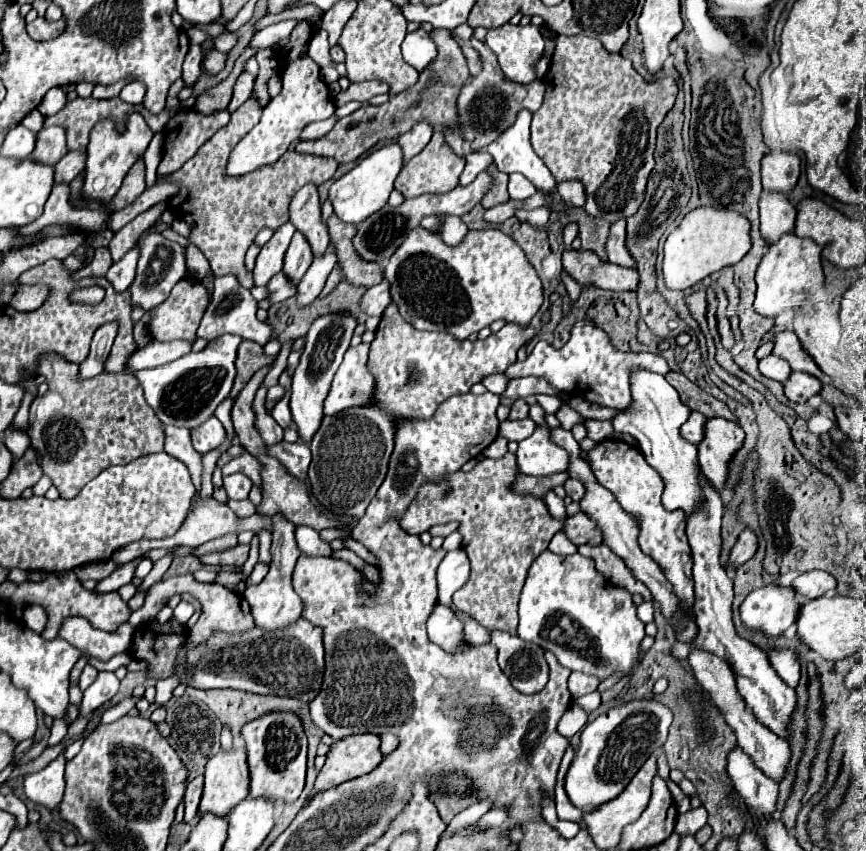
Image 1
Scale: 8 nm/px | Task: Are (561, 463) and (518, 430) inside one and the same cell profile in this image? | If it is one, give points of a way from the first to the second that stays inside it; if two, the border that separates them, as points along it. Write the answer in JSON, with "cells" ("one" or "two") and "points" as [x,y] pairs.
{"cells":"two","points":[[519,443],[521,441],[524,441],[525,439],[528,439],[536,431],[537,424],[535,423],[535,421],[533,421],[533,418],[529,416]]}

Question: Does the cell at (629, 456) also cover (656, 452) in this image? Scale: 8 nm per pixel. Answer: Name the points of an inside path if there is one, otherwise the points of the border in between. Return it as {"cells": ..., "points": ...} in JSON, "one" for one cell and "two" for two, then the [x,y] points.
{"cells":"two","points":[[635,445],[641,451],[642,456],[645,457],[647,463],[653,467],[654,472],[657,472],[658,476],[662,479]]}

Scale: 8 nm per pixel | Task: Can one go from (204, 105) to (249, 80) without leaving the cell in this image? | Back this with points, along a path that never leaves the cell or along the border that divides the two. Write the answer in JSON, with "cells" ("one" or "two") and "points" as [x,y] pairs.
{"cells":"two","points":[[226,110],[233,96],[233,89],[235,83],[237,82],[239,75],[241,75],[241,73],[245,71]]}

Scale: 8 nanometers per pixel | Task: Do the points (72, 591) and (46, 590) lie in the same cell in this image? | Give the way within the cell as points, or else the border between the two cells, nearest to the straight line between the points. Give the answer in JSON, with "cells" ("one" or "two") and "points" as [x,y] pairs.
{"cells":"one","points":[[57,588]]}

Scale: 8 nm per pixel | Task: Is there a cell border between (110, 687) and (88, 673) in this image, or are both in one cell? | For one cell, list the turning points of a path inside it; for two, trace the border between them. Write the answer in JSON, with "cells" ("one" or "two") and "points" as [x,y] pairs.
{"cells":"two","points":[[84,692],[95,682],[95,679],[97,679],[98,674],[100,672]]}

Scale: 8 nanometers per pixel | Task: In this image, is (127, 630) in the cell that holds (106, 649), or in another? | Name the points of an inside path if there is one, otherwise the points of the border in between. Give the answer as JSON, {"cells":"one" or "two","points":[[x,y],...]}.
{"cells":"one","points":[[118,642]]}

